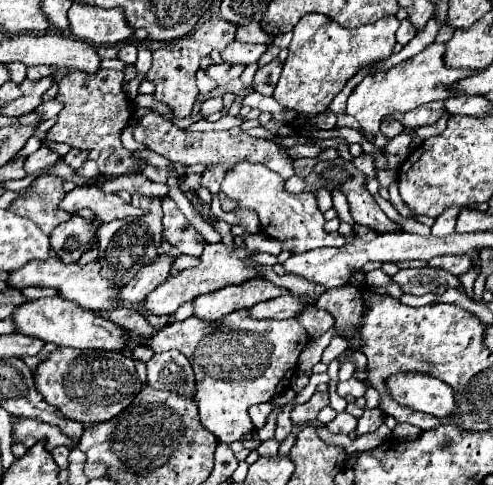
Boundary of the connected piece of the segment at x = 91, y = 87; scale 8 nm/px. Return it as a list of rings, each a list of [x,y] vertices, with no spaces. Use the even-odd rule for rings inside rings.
[[[101,69],[95,75],[71,71],[59,81],[55,99],[63,103],[63,111],[57,115],[57,123],[47,131],[49,141],[67,143],[75,149],[97,149],[101,153],[99,171],[103,175],[123,175],[131,169],[141,173],[147,167],[145,159],[133,157],[133,151],[127,151],[121,143],[123,127],[127,127],[133,119],[133,103],[123,91],[121,71]]]

